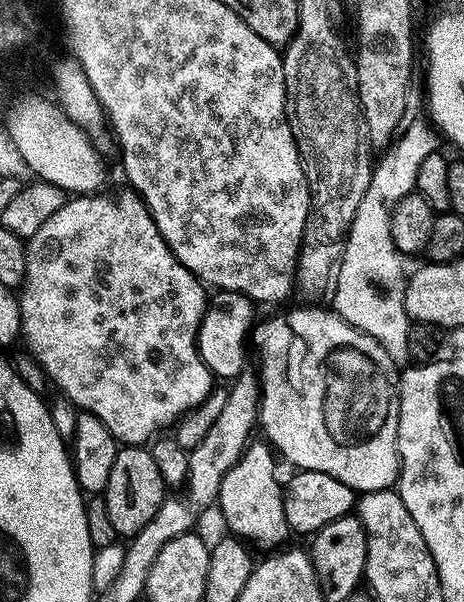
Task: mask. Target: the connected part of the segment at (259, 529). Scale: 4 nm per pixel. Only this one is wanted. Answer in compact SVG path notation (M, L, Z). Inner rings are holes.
M251 443L241 462L225 476L218 508L222 510L231 535L251 545L277 549L287 545L285 543L292 538L292 533L284 514L284 488L278 482L277 457L267 443L261 443Z

